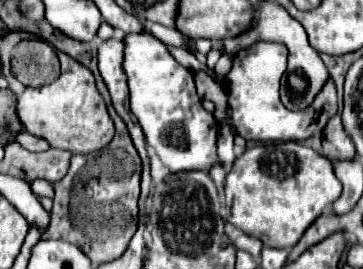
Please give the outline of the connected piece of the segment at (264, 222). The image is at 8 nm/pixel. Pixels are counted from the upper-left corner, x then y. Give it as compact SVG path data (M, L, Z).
M267 142L265 146L247 148L233 164L233 170L227 176L227 192L231 194L233 214L227 216L227 222L237 226L249 236L259 238L269 248L293 248L303 232L321 216L339 196L341 196L341 182L335 176L331 160L307 148L299 142Z

